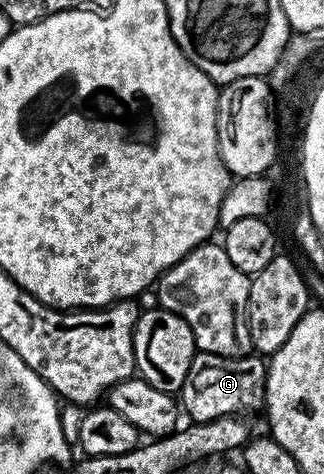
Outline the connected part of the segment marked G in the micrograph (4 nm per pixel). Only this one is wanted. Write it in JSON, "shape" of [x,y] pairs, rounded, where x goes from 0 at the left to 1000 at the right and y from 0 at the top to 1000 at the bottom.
{"shape":[[[611,741],[590,757],[590,783],[565,800],[552,854],[586,890],[648,888],[679,880],[765,873],[765,863],[802,865],[818,850],[818,791],[824,762],[815,751],[691,753]]]}

